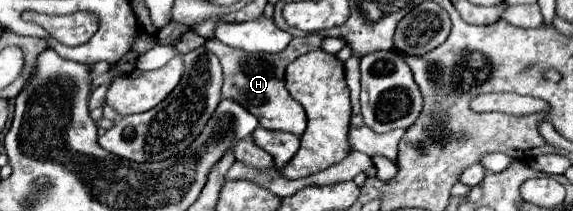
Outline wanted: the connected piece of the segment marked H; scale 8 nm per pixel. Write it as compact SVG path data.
M318 34L295 37L287 45L285 51L275 53L275 55L269 55L269 53L247 53L247 51L241 51L241 49L227 47L219 39L209 39L205 43L205 47L211 53L215 53L219 57L219 61L221 61L221 67L223 67L221 97L223 99L233 99L239 105L243 105L249 113L253 113L259 119L259 123L265 129L287 131L287 133L293 133L293 135L301 137L305 127L307 127L307 115L305 115L305 109L289 95L289 91L285 87L285 77L283 77L285 75L285 67L295 57L320 47L321 49L327 49L329 53L339 53L345 47L345 39L341 39L341 37L327 37L327 39L324 39Z

